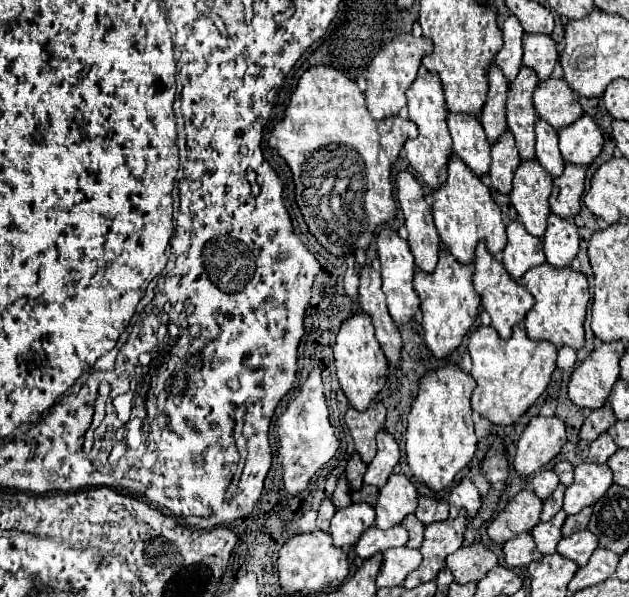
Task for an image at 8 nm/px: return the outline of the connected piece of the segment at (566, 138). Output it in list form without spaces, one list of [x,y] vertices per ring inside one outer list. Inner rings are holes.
[[[582,115],[574,127],[566,127],[560,133],[560,151],[566,163],[588,167],[602,151],[602,131],[592,117]]]

